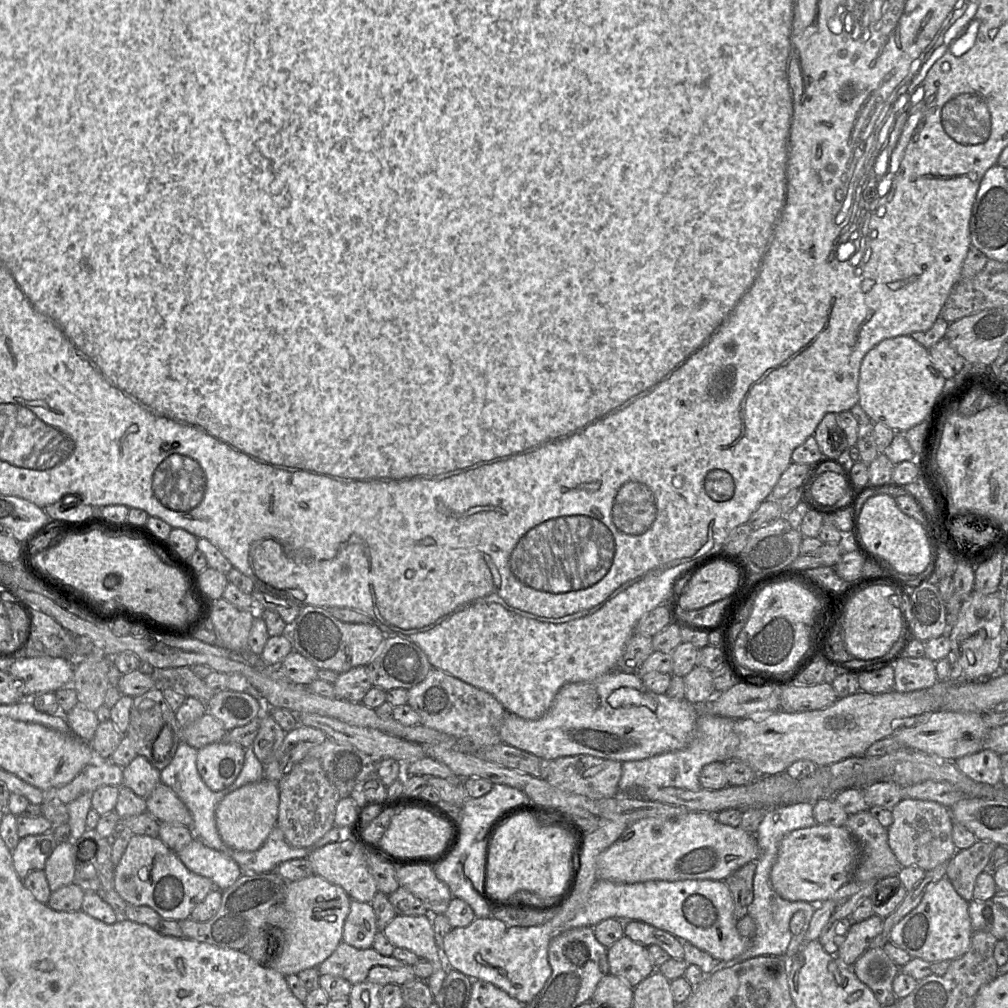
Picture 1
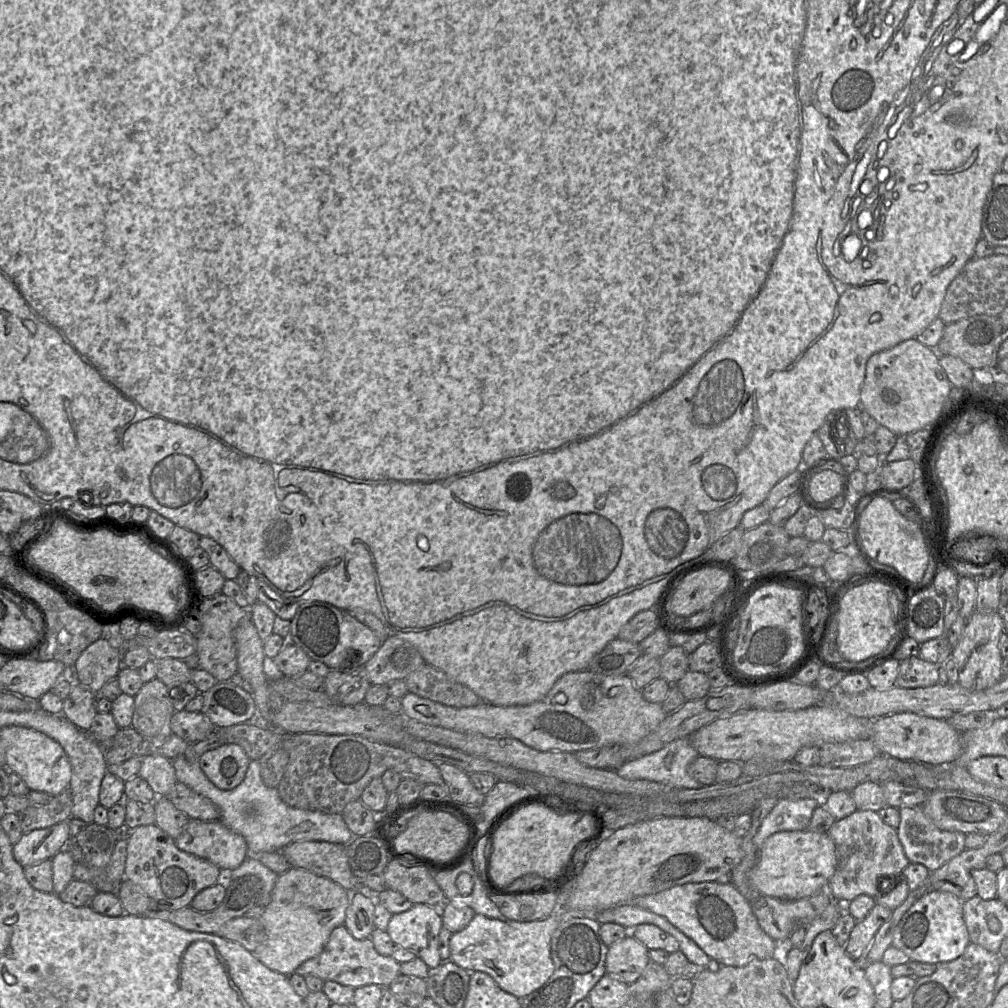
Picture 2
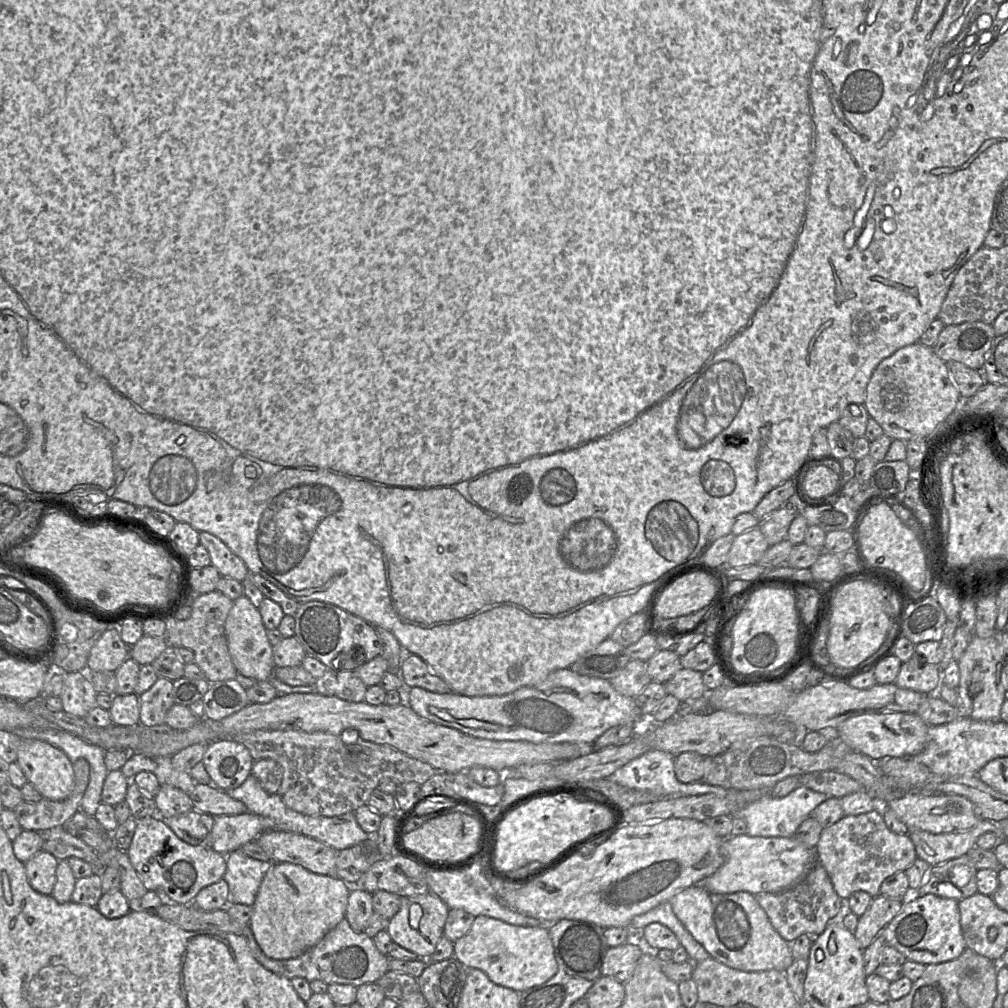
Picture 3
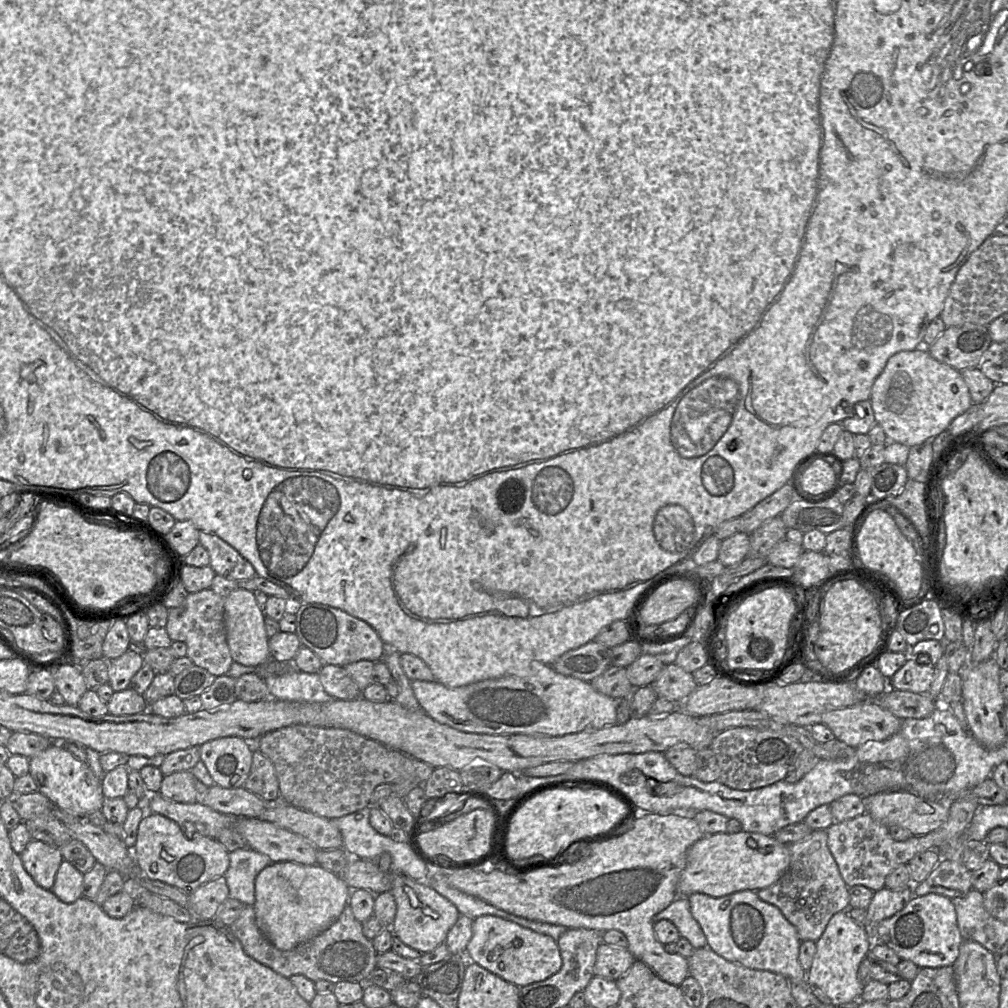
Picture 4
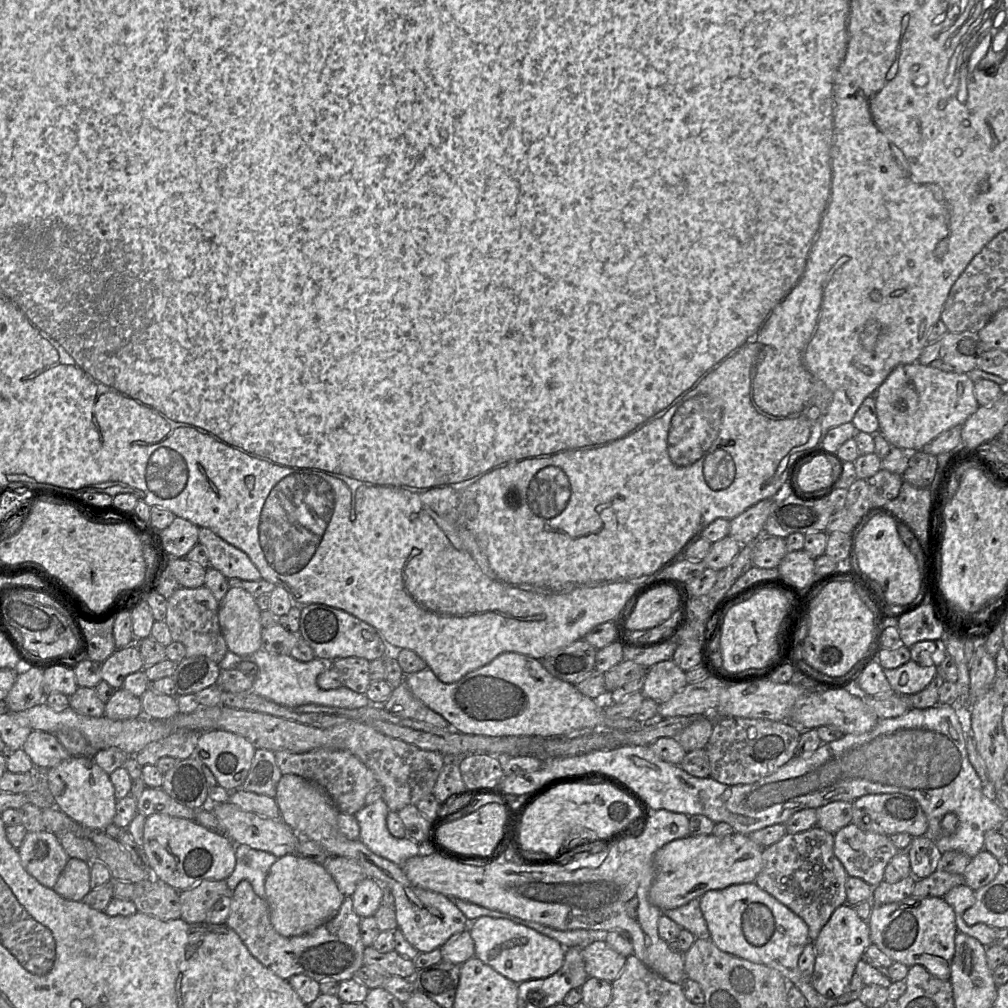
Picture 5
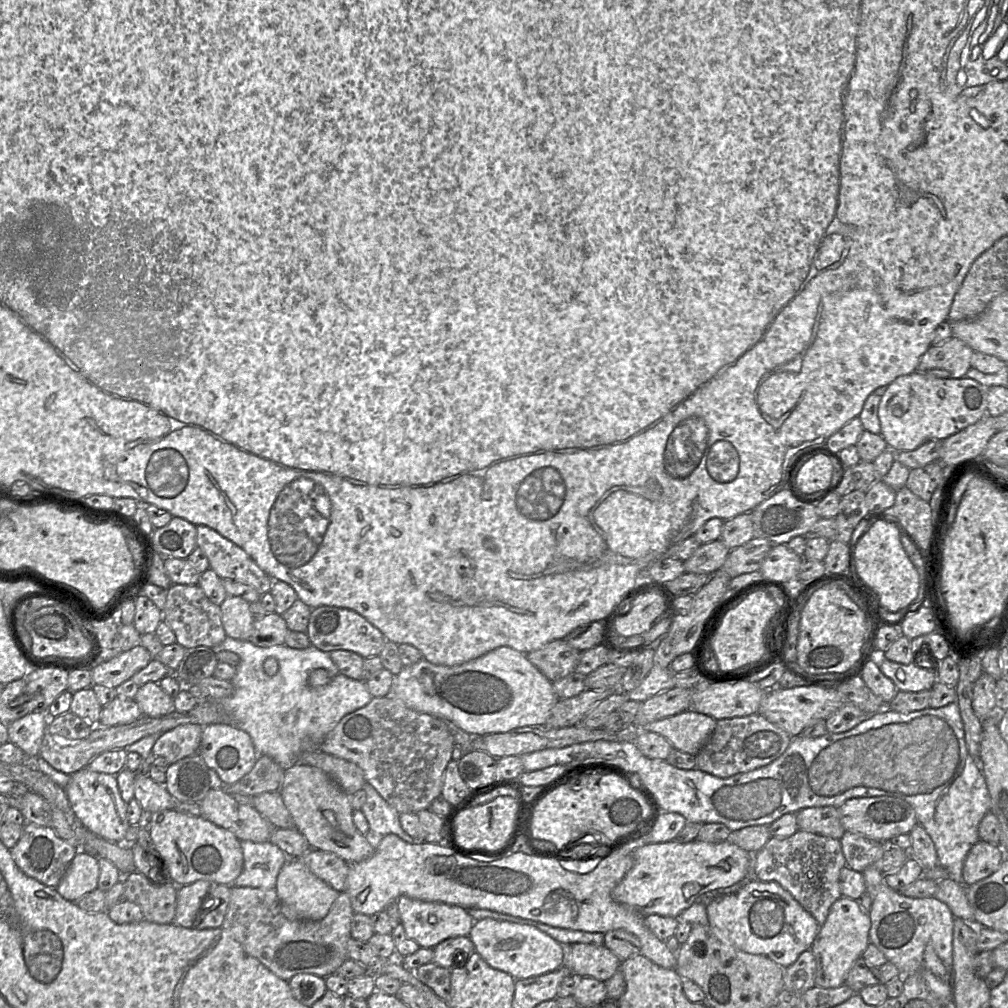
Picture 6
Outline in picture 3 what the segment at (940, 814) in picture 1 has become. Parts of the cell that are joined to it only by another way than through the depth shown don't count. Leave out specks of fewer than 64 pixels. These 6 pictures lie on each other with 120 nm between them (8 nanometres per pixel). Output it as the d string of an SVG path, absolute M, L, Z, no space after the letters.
M981 818L979 823L963 832L934 834L923 830L910 830L917 857L932 867L966 855L978 838L987 831L995 830L995 823Z

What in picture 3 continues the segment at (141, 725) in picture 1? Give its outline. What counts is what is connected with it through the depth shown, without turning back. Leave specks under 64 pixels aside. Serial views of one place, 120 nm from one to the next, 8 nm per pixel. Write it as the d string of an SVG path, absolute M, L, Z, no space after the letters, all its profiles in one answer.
M158 677L156 682L139 695L139 723L147 727L165 724L167 711L173 706L173 681Z

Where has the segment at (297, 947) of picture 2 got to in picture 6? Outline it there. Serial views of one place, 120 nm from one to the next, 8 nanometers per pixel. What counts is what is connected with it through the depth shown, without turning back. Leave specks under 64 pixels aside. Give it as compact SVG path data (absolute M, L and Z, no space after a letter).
M289 858L283 865L275 890L281 902L282 913L289 920L321 920L328 914L339 895L338 891L313 874L298 858Z

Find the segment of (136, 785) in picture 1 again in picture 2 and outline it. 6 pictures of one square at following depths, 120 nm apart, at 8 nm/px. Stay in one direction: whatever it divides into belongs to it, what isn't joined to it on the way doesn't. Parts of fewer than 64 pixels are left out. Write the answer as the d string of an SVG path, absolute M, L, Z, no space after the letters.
M160 755L143 757L138 776L147 781L156 798L166 796L178 782L172 761Z

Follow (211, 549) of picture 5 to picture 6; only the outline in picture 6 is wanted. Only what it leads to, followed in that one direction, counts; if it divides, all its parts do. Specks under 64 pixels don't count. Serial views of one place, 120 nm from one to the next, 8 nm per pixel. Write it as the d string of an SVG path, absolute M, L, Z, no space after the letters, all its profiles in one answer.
M205 525L196 526L196 540L221 579L252 586L261 595L270 592L274 580L242 548Z

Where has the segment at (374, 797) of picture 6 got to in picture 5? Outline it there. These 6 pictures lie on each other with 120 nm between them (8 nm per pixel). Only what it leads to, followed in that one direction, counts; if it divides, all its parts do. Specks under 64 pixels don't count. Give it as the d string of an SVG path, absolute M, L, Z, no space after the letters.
M382 798L357 811L354 815L360 827L359 840L374 854L401 866L407 859L421 854L424 845L410 838L394 837L386 825L389 812Z

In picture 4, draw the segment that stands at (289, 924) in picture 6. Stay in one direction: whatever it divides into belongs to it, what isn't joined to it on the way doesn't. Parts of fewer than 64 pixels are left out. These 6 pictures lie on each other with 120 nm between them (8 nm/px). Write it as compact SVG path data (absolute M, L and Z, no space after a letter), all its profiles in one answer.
M349 904L328 929L286 951L275 947L260 931L253 906L245 906L240 916L228 927L241 942L248 956L287 978L302 974L313 982L328 980L334 984L342 981L364 983L367 976L377 967L378 952L372 941L364 935L363 925L356 919Z

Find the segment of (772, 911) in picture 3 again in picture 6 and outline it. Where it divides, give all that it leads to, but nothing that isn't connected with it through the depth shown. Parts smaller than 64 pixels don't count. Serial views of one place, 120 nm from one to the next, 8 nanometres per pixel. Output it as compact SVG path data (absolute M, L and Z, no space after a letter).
M798 830L789 837L771 837L753 856L755 879L781 885L823 926L830 907L842 897L839 877L846 860L840 840Z

